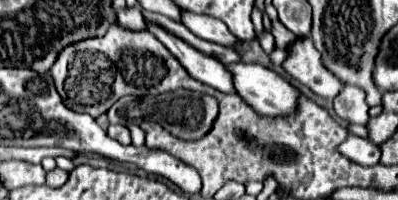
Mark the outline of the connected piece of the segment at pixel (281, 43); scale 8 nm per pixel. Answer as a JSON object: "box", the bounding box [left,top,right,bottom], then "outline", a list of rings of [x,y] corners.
{"box":[272,21,296,49],"outline":[[[280,21],[272,23],[272,35],[280,49],[286,49],[286,43],[290,43],[290,39],[296,39],[296,35],[290,35],[290,31],[286,31],[286,27],[282,27]]]}

